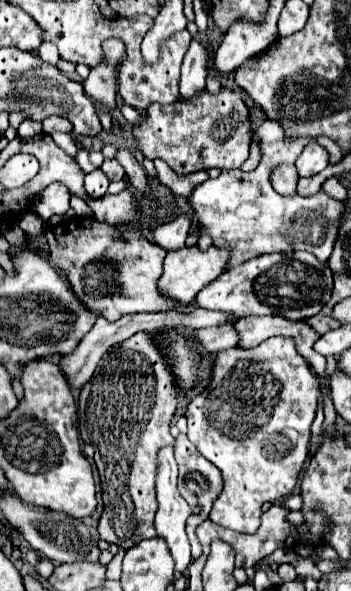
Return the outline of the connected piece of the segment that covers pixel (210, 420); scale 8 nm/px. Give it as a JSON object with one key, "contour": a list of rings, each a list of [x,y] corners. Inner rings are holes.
{"contour":[[[273,337],[253,349],[241,351],[235,347],[215,355],[207,387],[189,401],[185,411],[189,421],[189,441],[223,473],[225,485],[217,501],[213,501],[209,515],[213,523],[239,533],[255,533],[261,519],[261,505],[267,501],[281,501],[293,491],[297,475],[309,453],[311,423],[315,419],[319,395],[319,381],[311,373],[309,363],[297,353],[291,339]]]}

